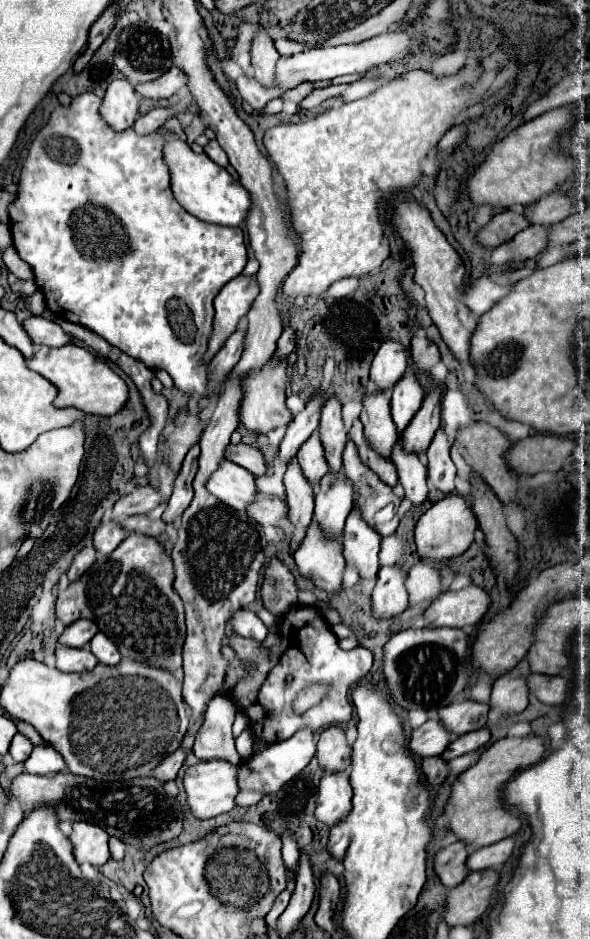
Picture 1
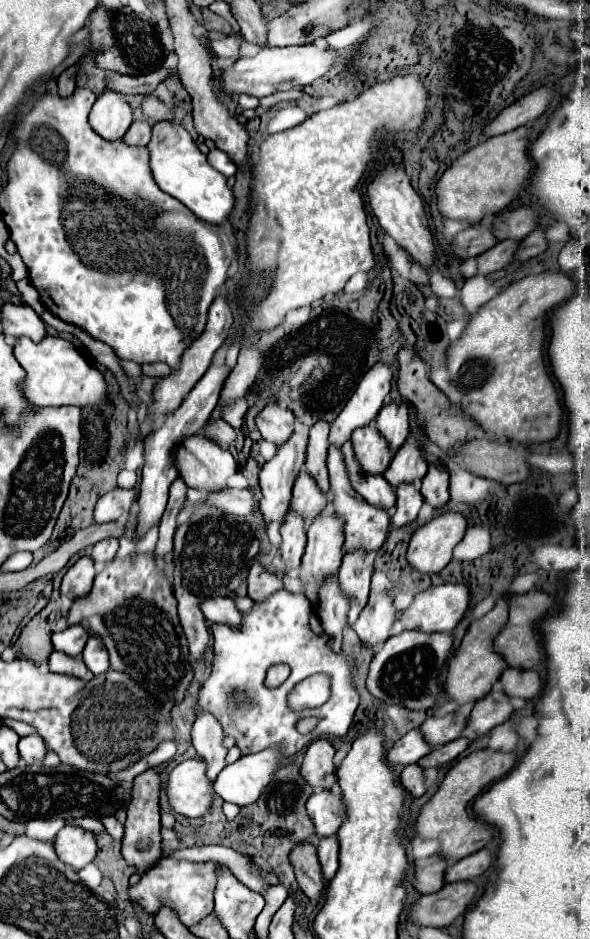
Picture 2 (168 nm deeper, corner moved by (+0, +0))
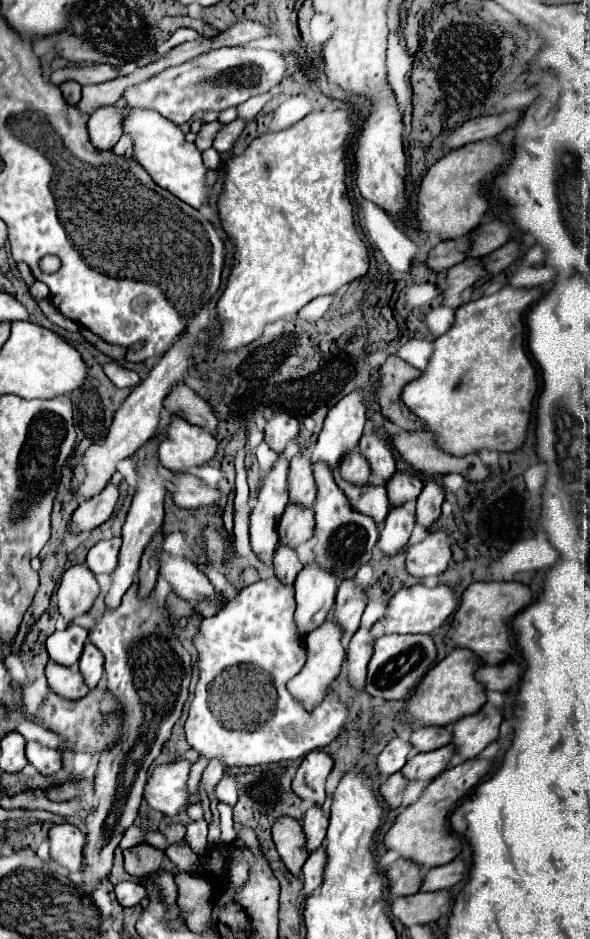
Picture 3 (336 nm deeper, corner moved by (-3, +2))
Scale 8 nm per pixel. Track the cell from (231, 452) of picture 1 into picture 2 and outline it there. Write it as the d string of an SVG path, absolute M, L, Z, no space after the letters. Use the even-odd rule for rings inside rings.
M224 420L218 422L208 422L204 428L204 436L210 438L212 442L216 442L222 448L230 448L236 442L236 432L230 424L226 424Z

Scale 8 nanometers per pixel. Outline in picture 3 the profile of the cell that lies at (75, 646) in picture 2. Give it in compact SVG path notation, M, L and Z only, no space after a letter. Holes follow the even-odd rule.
M69 624L63 632L51 634L47 638L49 658L61 666L73 666L81 658L87 636L89 636L89 630L77 624Z

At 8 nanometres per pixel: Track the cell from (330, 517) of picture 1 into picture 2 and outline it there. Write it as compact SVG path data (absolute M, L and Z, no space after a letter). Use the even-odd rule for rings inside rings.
M328 506L326 510L322 510L322 514L318 514L314 518L314 522L308 528L308 544L306 544L306 552L302 556L302 566L300 566L300 580L304 582L304 594L308 596L308 600L316 606L318 604L318 586L322 584L322 580L330 574L336 574L344 556L344 520L336 518L336 512Z

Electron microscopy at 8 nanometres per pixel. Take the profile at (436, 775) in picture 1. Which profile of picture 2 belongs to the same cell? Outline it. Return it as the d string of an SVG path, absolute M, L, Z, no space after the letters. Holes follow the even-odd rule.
M410 764L402 770L400 774L402 786L412 794L412 796L422 796L426 792L426 780L424 780L424 770L418 764Z

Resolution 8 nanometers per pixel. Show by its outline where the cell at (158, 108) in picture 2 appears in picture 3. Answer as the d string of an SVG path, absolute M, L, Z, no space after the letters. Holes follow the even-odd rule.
M219 48L215 52L205 52L189 62L179 66L171 66L157 76L139 82L123 92L123 100L127 106L137 108L153 108L167 120L177 126L189 122L199 112L221 112L231 106L243 104L247 98L269 92L277 86L287 70L287 62L283 56L263 50L263 48Z

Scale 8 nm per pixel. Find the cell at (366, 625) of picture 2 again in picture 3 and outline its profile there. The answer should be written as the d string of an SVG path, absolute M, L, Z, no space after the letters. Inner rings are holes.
M359 628L347 646L347 680L355 690L361 690L367 674L367 664L373 654L373 642L369 628Z

